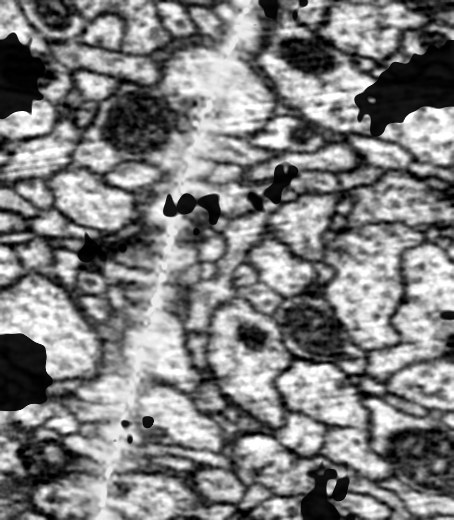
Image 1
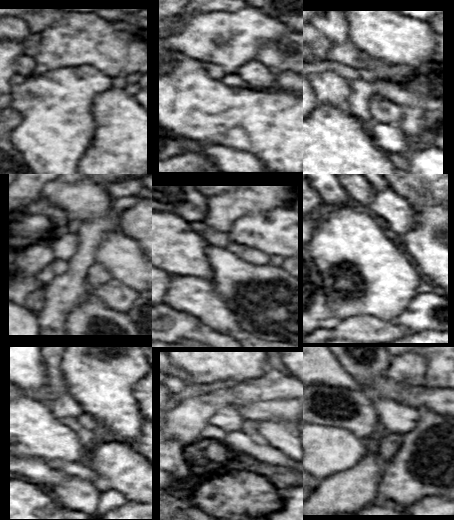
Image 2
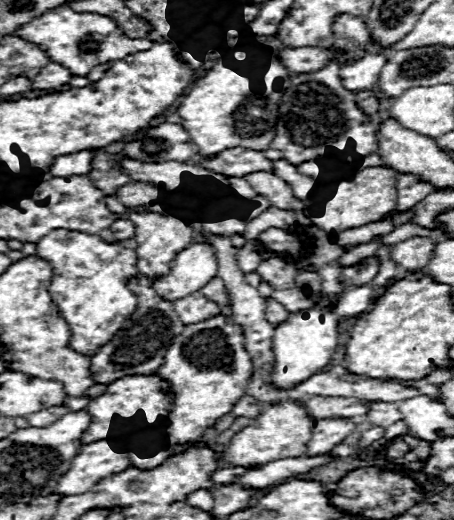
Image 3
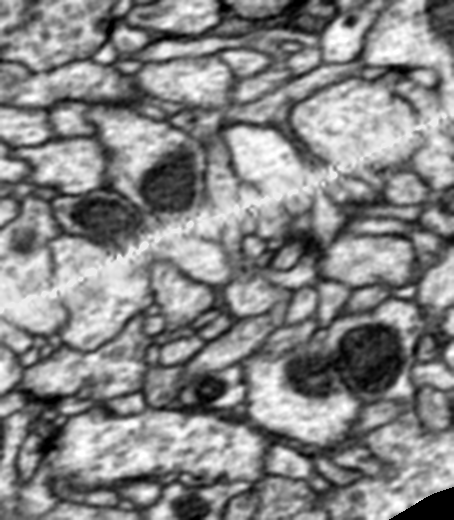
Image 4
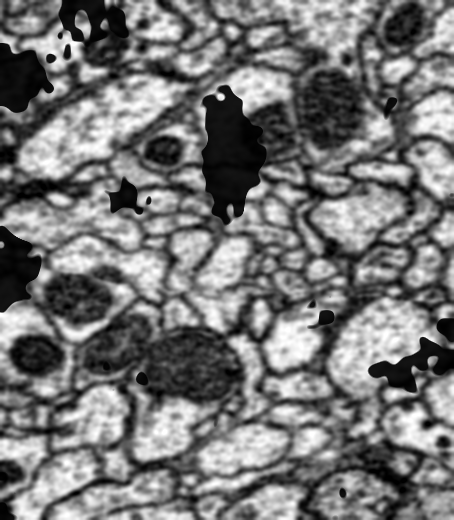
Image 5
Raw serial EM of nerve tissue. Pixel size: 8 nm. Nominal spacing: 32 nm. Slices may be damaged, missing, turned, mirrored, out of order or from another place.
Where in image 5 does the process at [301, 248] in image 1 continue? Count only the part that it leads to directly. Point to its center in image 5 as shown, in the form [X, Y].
[188, 247]

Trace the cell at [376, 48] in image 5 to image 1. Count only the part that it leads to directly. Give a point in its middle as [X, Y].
[106, 31]

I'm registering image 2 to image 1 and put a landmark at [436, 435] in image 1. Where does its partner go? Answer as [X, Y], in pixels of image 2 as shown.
[277, 282]

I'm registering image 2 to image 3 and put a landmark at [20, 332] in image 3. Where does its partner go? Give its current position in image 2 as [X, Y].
[125, 168]

